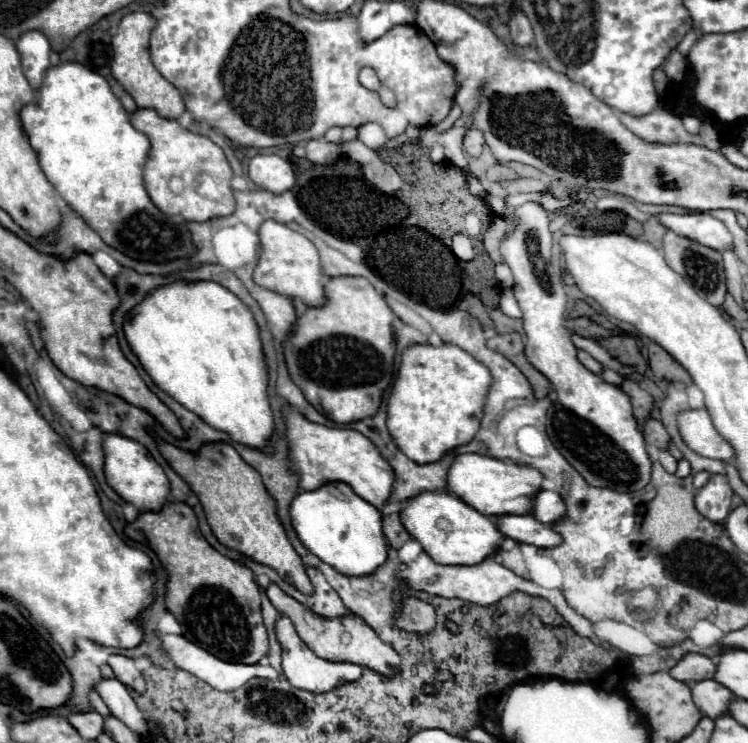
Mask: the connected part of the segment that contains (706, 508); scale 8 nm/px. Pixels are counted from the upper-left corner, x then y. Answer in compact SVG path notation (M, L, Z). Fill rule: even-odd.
M710 474L708 482L696 492L696 508L712 522L728 516L732 504L732 488L726 474Z

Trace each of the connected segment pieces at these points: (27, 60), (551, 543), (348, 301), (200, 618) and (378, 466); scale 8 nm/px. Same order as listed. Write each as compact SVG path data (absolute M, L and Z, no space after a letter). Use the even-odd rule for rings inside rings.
M38 30L24 32L16 40L16 48L20 52L24 76L28 78L30 86L34 90L38 90L42 86L46 70L50 68L50 44L48 44L46 36Z
M532 514L500 516L498 526L502 534L520 544L532 544L536 548L554 548L562 542L562 536L552 526L538 522Z
M330 278L326 298L324 306L308 308L298 318L294 334L284 342L286 366L296 386L320 414L338 424L358 422L376 414L382 394L392 382L396 316L366 278Z
M168 502L162 512L144 512L126 532L128 536L142 534L168 570L166 606L182 624L186 640L226 662L258 664L266 656L268 636L260 614L260 588L252 570L222 556L206 542L188 504Z
M284 408L284 416L286 416L286 436L290 440L290 462L292 468L302 478L300 480L302 490L316 490L330 482L344 482L360 498L376 506L378 512L384 510L396 474L388 464L388 460L382 458L378 448L364 434L360 434L358 430L314 424L302 418L300 414L292 414L288 408Z

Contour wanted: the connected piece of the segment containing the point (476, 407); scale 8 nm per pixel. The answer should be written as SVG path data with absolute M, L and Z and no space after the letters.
M414 344L404 350L402 364L398 372L398 380L394 382L392 396L388 400L388 430L394 438L396 446L414 462L438 462L444 454L450 450L472 442L480 428L482 420L482 408L484 398L488 394L488 388L492 384L490 370L472 358L468 352L464 352L458 346L442 344L442 346L430 346L430 344Z

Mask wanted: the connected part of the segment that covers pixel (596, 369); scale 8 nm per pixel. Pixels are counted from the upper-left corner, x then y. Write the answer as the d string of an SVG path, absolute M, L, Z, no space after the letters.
M578 350L578 360L590 370L590 372L594 372L594 374L600 374L604 368L588 354L588 352L584 352L584 350Z

